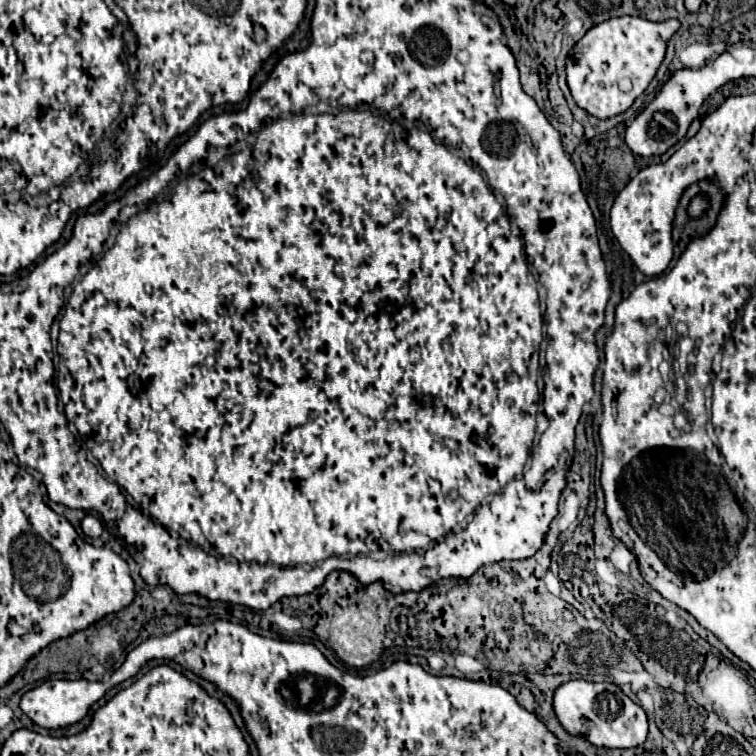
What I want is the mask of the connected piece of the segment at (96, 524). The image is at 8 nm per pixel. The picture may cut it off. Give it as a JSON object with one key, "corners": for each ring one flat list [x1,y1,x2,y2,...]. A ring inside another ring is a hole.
{"corners":[[87,514,87,516,81,520,81,530,83,530,89,538,99,538,101,532,103,532,103,526,101,526,99,518]]}

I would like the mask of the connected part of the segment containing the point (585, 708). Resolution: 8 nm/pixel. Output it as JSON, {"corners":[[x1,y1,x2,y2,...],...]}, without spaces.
{"corners":[[571,680,557,688,553,708,569,734,583,736,595,746,603,748,635,748,641,746,649,736,649,722,645,710,635,704,619,686,613,682,585,682]]}

